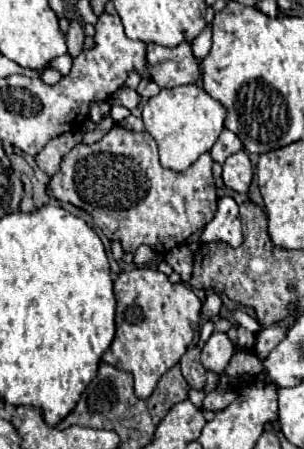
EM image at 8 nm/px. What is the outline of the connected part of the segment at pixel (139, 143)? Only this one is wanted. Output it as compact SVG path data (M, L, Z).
M113 125L107 135L103 135L101 141L93 145L75 145L61 163L61 169L57 175L51 177L49 191L51 197L57 201L67 201L73 205L83 207L95 221L95 225L111 239L119 241L123 251L135 253L139 245L149 245L157 253L167 253L173 247L187 241L189 235L203 229L207 221L215 215L217 209L217 189L211 173L213 159L209 153L203 153L189 169L185 171L171 171L163 169L157 155L155 139L147 133L135 133L129 129L123 129L121 125Z

